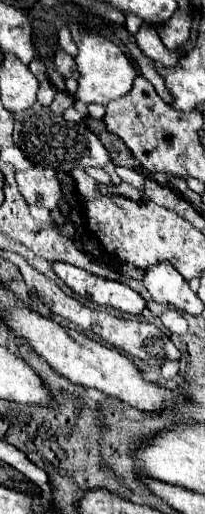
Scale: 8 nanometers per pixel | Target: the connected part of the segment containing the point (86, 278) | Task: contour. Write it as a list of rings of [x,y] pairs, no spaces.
[[[53,263],[53,271],[77,295],[91,299],[99,305],[107,305],[129,315],[141,315],[147,309],[147,301],[131,287],[119,281],[109,281],[109,279],[91,275],[85,269],[79,269],[69,263]]]

